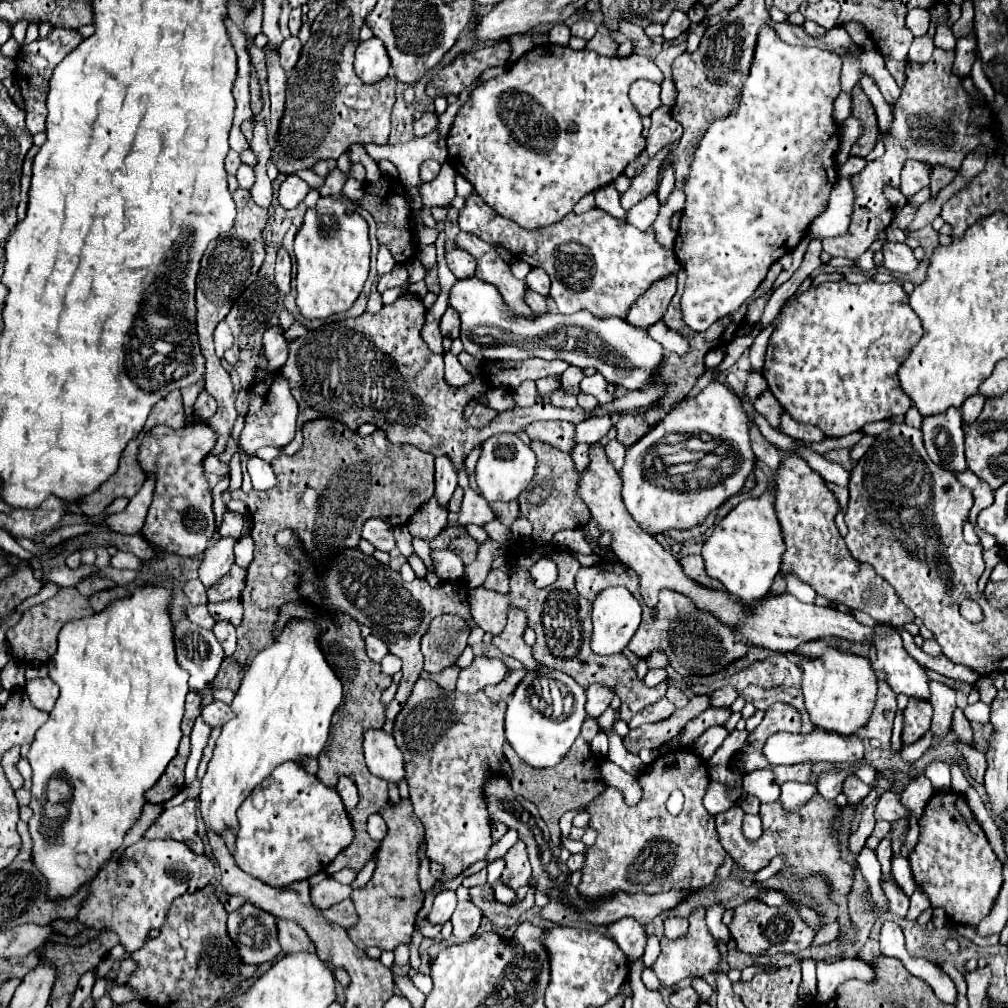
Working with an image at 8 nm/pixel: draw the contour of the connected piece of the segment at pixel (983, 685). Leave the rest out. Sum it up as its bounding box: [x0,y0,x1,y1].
[976,677,996,705]

